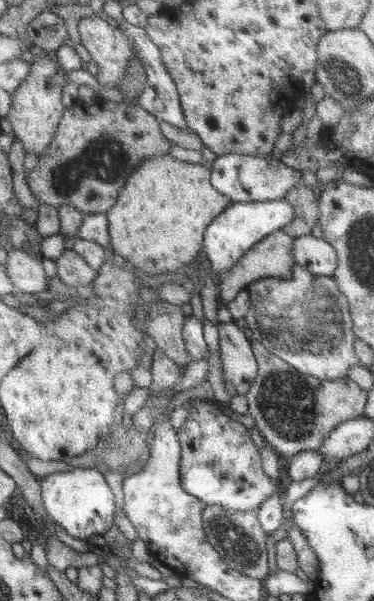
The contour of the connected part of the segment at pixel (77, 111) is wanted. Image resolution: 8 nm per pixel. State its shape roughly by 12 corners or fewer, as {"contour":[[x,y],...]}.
{"contour":[[99,99],[66,109],[29,172],[40,204],[106,213],[159,120]]}

